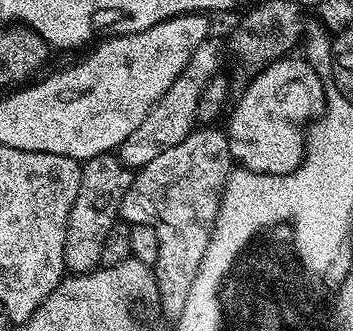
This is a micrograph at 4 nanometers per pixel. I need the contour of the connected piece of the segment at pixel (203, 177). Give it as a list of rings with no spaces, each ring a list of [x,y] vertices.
[[[195,128],[187,134],[181,143],[167,148],[159,156],[150,160],[132,177],[131,186],[125,192],[125,200],[121,200],[119,216],[122,221],[137,226],[148,226],[157,232],[159,255],[154,264],[155,274],[163,274],[163,278],[183,278],[183,294],[189,296],[189,288],[197,276],[197,268],[201,268],[201,260],[209,248],[211,231],[215,229],[215,221],[219,218],[219,204],[223,197],[223,189],[233,169],[233,159],[229,152],[229,140],[222,129]]]

